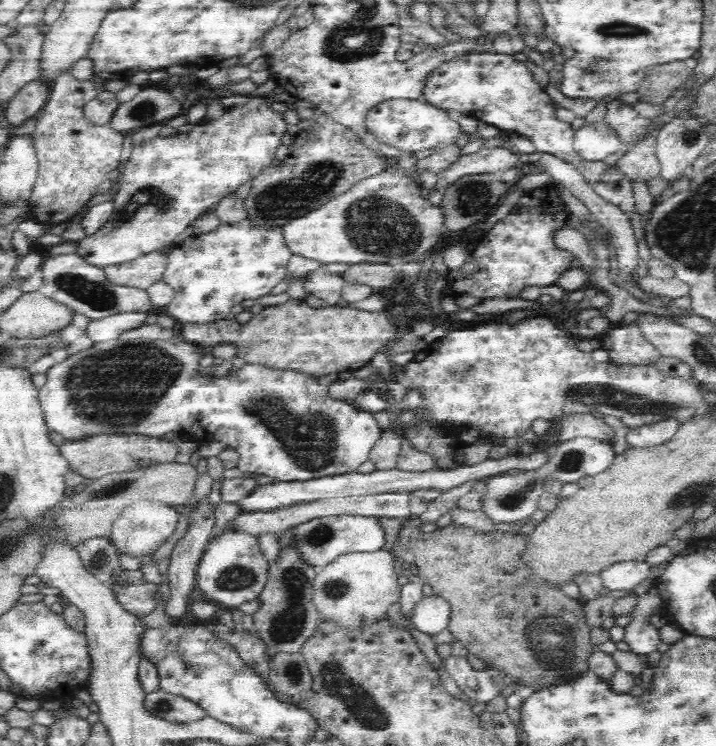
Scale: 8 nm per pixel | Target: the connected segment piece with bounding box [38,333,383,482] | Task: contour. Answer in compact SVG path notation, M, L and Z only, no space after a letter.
M179 333L174 334L172 338L166 338L166 340L120 340L120 338L112 339L110 341L104 341L104 340L99 340L96 344L90 344L86 349L83 351L80 351L78 354L75 354L74 356L68 357L64 362L55 364L48 372L47 374L47 381L46 384L44 385L44 388L42 390L39 390L38 394L38 400L39 400L39 405L40 408L42 409L42 414L43 414L43 419L45 420L46 426L49 430L54 430L54 432L58 432L62 438L65 438L65 440L69 439L78 439L78 438L86 438L89 435L92 434L104 434L106 432L109 432L110 434L139 434L145 437L150 437L150 438L172 438L175 437L177 432L184 433L184 432L191 432L192 434L199 434L202 436L206 441L218 441L222 442L222 444L226 444L227 449L232 449L237 452L239 455L239 462L238 462L238 469L242 470L243 473L256 473L259 475L264 475L264 476L269 476L270 478L274 478L275 481L279 482L296 482L296 481L308 481L316 478L323 478L324 476L331 476L331 475L338 475L338 474L347 474L347 473L354 473L357 472L358 468L360 468L361 464L364 464L364 462L369 460L369 452L372 449L372 446L374 446L374 443L378 438L380 438L380 435L383 433L382 429L380 429L380 425L377 423L377 420L375 419L375 413L374 412L368 412L366 410L362 410L361 408L356 408L356 405L350 406L350 404L346 404L345 402L342 402L342 404L336 404L336 401L334 400L329 393L329 387L326 385L320 384L318 382L318 377L319 375L310 375L306 374L304 371L300 370L278 370L276 367L270 367L270 366L264 366L263 363L246 363L244 364L241 368L238 368L237 370L232 370L228 371L227 374L224 374L224 376L215 376L215 375L208 375L204 374L204 372L200 372L200 365L202 364L202 361L204 358L206 359L207 357L210 356L210 350L206 346L200 346L199 343L192 342L190 339L186 339L182 337Z

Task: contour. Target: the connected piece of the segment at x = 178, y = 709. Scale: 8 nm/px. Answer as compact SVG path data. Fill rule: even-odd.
M160 690L145 694L141 704L144 712L176 724L191 723L207 715L204 709L194 702Z

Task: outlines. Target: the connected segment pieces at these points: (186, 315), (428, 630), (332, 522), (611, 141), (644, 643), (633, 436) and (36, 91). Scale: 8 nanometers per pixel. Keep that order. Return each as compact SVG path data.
M250 215L238 222L222 222L216 230L206 234L194 234L182 244L167 250L168 260L162 280L174 289L172 302L164 308L177 325L207 325L232 317L230 309L243 300L254 300L272 292L272 288L290 274L287 271L292 252L285 245L282 227L256 222Z
M438 596L423 597L412 610L411 622L420 630L431 636L446 630L449 620L449 606L444 598Z
M333 515L325 518L316 518L290 528L282 535L276 536L281 552L296 553L304 564L315 570L334 562L338 557L350 553L371 553L383 548L385 544L384 530L374 517L363 515Z
M586 123L575 132L573 149L582 161L603 162L606 156L612 156L625 148L616 138L616 133L608 128L605 123Z
M655 588L637 596L636 605L630 612L630 623L624 627L624 642L634 654L650 654L658 650L661 642L659 629L652 625L650 617L658 613L663 603Z
M669 418L666 421L629 429L625 435L628 450L662 446L676 434L678 427L678 421Z
M40 80L32 81L22 86L10 98L11 102L4 108L4 120L12 126L18 126L38 115L48 98L48 85Z

